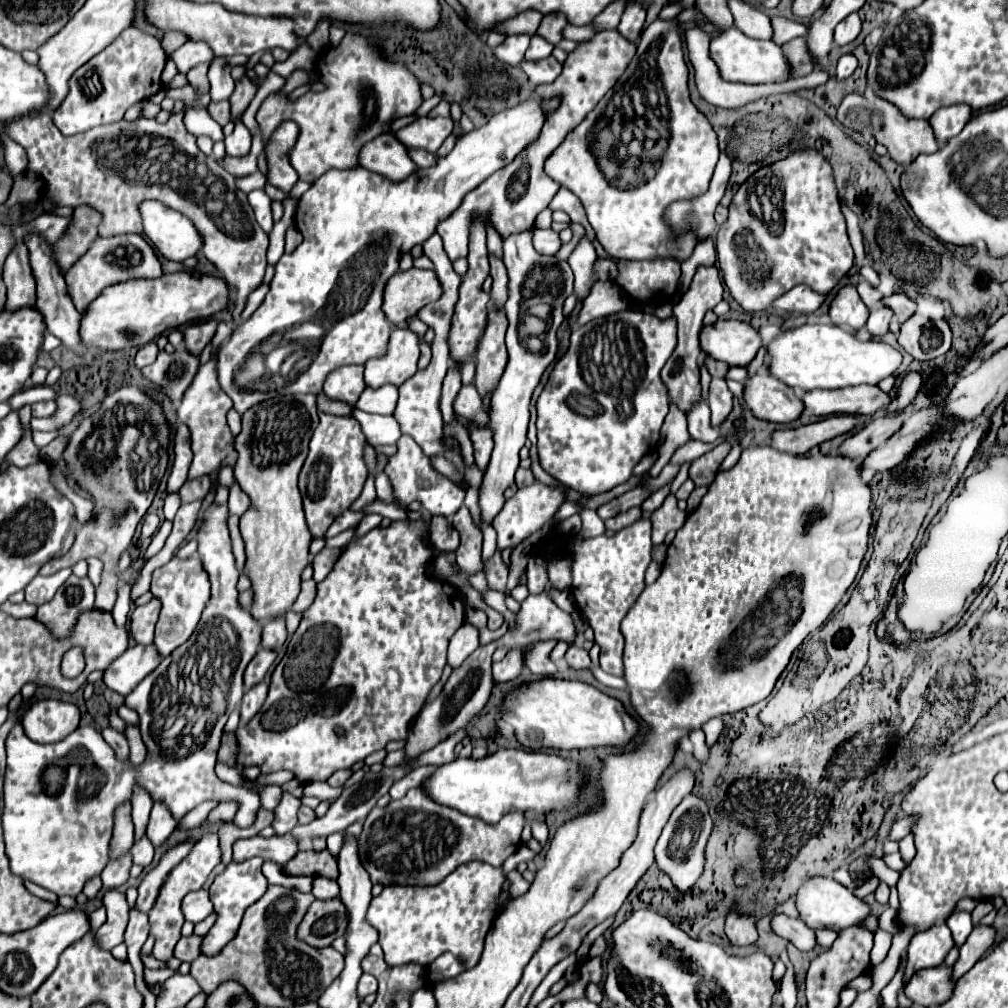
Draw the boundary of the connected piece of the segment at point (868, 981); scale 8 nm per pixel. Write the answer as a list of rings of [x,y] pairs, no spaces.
[[[860,975],[851,982],[849,982],[845,988],[854,988],[858,992],[866,991],[872,987],[872,979],[869,975]]]

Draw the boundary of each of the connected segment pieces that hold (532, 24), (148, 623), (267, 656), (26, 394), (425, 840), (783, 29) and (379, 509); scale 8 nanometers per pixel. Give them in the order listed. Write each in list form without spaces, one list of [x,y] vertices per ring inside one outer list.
[[[524,11],[520,15],[516,15],[514,19],[510,21],[504,21],[496,27],[496,31],[502,31],[506,35],[512,35],[512,33],[526,33],[526,35],[534,35],[538,31],[538,25],[542,21],[542,13],[538,11]]]
[[[152,597],[150,603],[140,605],[140,607],[136,607],[132,611],[132,617],[130,617],[130,637],[138,645],[152,645],[156,621],[160,617],[160,609],[162,609],[160,599]]]
[[[262,647],[262,649],[254,655],[252,663],[248,663],[248,667],[246,667],[244,685],[246,685],[246,687],[252,687],[252,685],[260,683],[260,681],[266,677],[266,673],[268,673],[268,669],[272,667],[274,661],[276,661],[276,651]]]
[[[38,385],[38,387],[30,387],[30,389],[24,389],[20,393],[16,393],[12,399],[10,399],[10,405],[14,411],[18,411],[20,407],[24,405],[32,405],[32,403],[40,401],[55,400],[57,394],[48,387],[48,385]]]
[[[414,787],[402,799],[390,801],[384,809],[374,807],[370,811],[358,837],[358,857],[372,883],[384,887],[430,887],[438,885],[466,861],[484,861],[492,867],[502,867],[502,863],[518,851],[524,823],[522,813],[510,813],[496,825],[488,825],[482,819],[466,817],[452,807],[436,803],[426,795],[424,787]]]
[[[772,17],[771,23],[774,30],[772,41],[778,46],[788,43],[794,37],[802,37],[802,35],[808,33],[808,27],[804,23],[792,21],[792,19],[786,19],[786,17]]]
[[[380,501],[374,505],[374,511],[376,511],[376,513],[380,513],[382,517],[388,517],[390,521],[406,519],[404,509],[400,509],[400,507],[396,507],[396,505],[386,505],[386,503],[380,503]]]

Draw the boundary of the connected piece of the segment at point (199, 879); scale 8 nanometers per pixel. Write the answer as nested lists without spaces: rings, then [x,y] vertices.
[[[206,833],[198,843],[194,843],[192,851],[182,859],[166,877],[164,885],[160,887],[158,899],[150,911],[150,935],[154,937],[154,951],[152,955],[160,961],[168,961],[172,957],[174,945],[180,939],[180,929],[182,929],[182,911],[180,911],[180,901],[184,899],[186,893],[202,889],[204,881],[208,879],[210,871],[220,863],[220,847],[218,847],[218,835],[216,833]]]

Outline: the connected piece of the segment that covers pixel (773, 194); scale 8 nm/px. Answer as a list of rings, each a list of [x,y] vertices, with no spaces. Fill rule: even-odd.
[[[796,151],[782,161],[756,171],[732,199],[728,221],[716,235],[716,259],[730,295],[748,313],[766,311],[774,299],[796,285],[808,285],[820,295],[832,293],[832,289],[852,267],[854,253],[848,241],[846,219],[834,187],[834,179],[830,175],[830,165],[822,159],[822,155],[818,155],[816,151]],[[744,241],[746,245],[756,245],[756,251],[750,251],[756,253],[756,265],[752,265],[752,259],[746,257]]]

